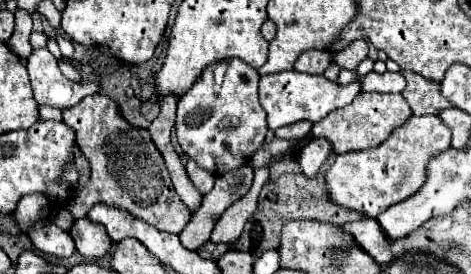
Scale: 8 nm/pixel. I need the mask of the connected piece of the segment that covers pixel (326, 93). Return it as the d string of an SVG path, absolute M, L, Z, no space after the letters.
M370 58L364 59L356 68L357 79L348 85L338 85L334 81L328 81L324 75L308 75L300 71L280 71L260 77L260 105L268 113L268 129L276 131L278 127L296 123L296 121L320 121L330 111L342 109L354 101L354 97L362 91L361 78L373 70L374 62Z

